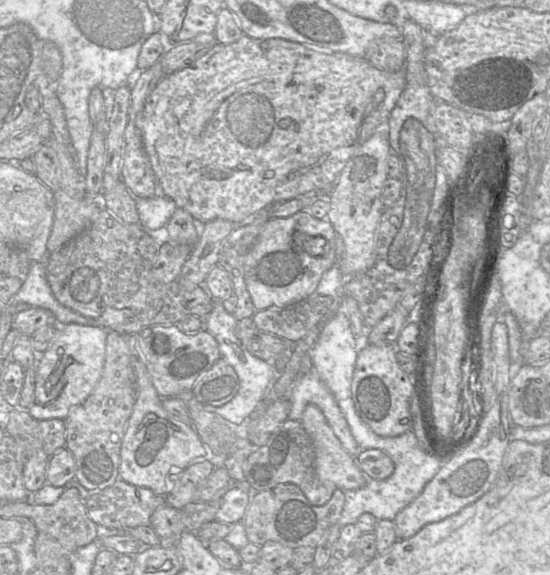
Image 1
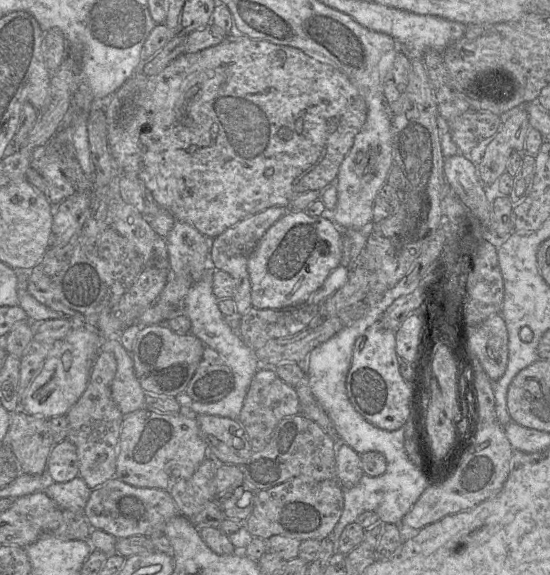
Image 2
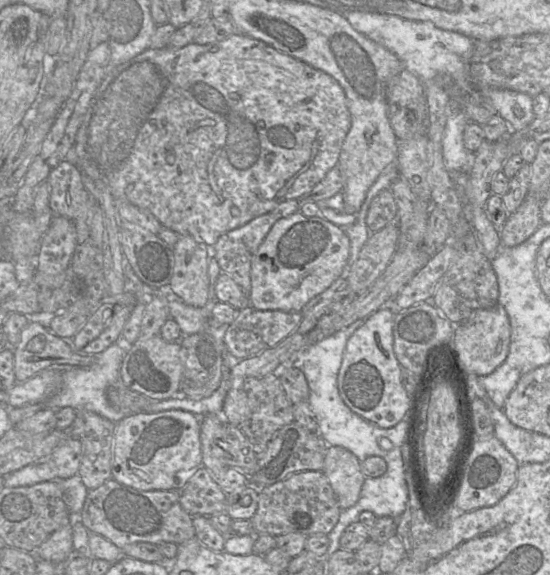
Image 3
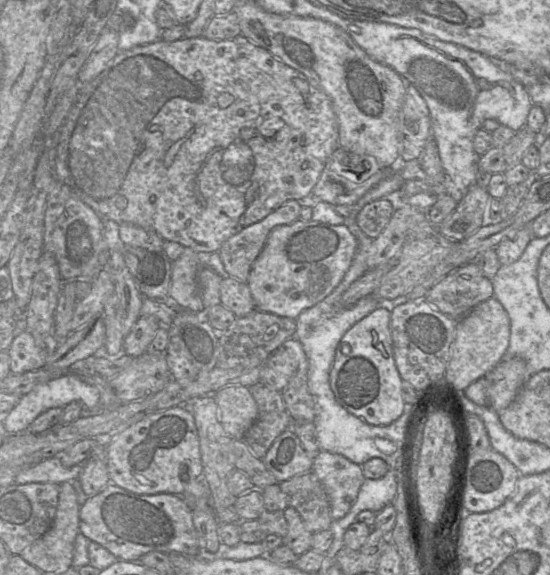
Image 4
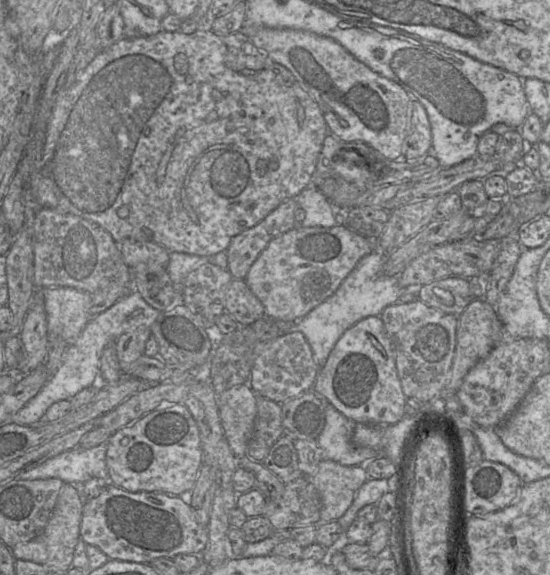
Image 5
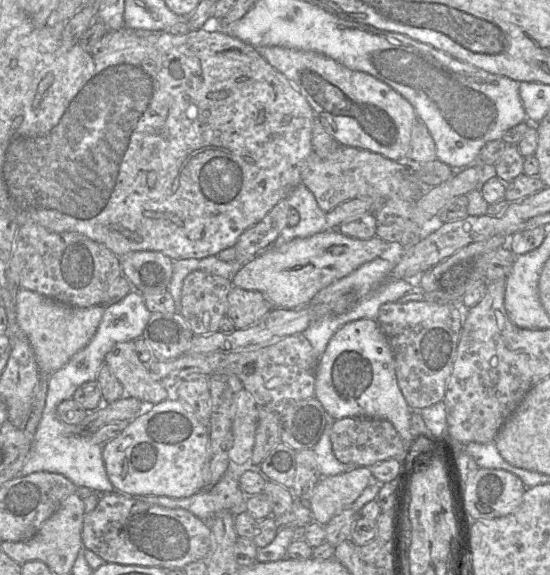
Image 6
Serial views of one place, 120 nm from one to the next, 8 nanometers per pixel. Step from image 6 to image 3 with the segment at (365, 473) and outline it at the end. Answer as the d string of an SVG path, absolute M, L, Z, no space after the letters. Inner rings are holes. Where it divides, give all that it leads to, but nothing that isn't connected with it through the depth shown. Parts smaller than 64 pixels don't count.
M328 446L322 471L333 488L341 510L355 505L366 478L357 456L342 446Z

